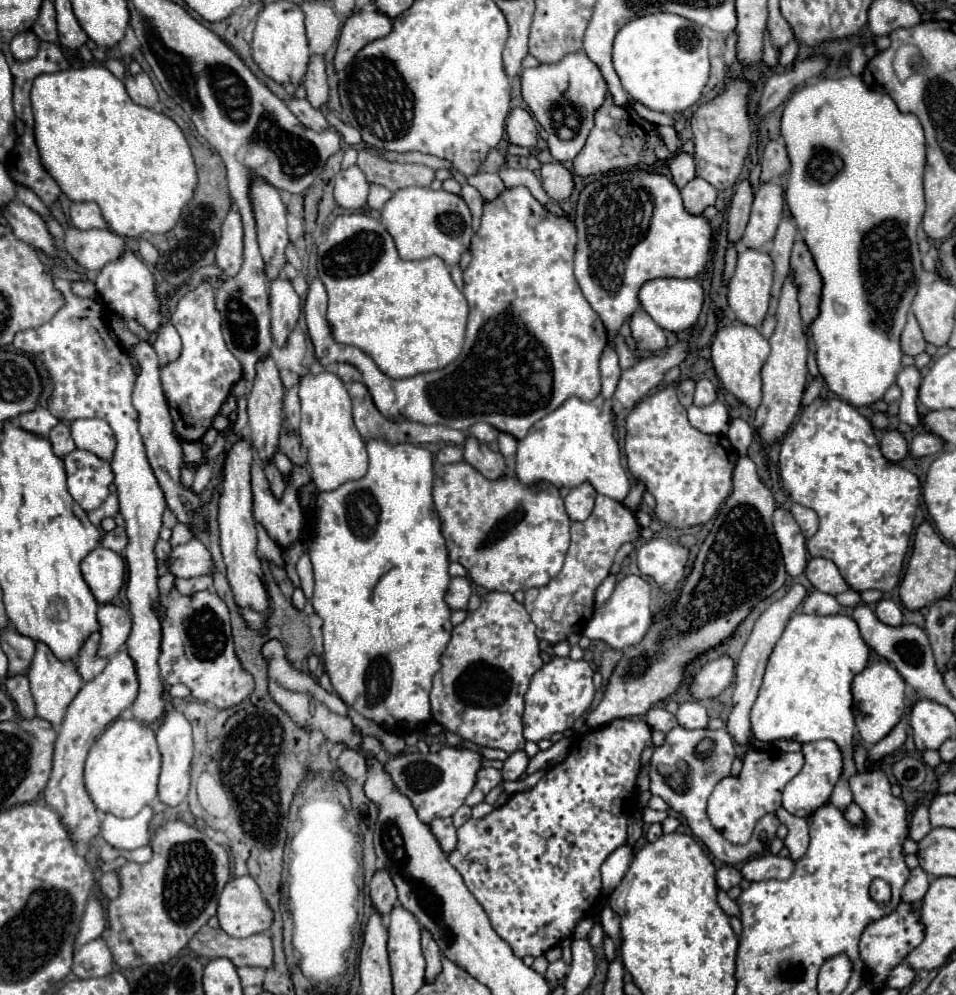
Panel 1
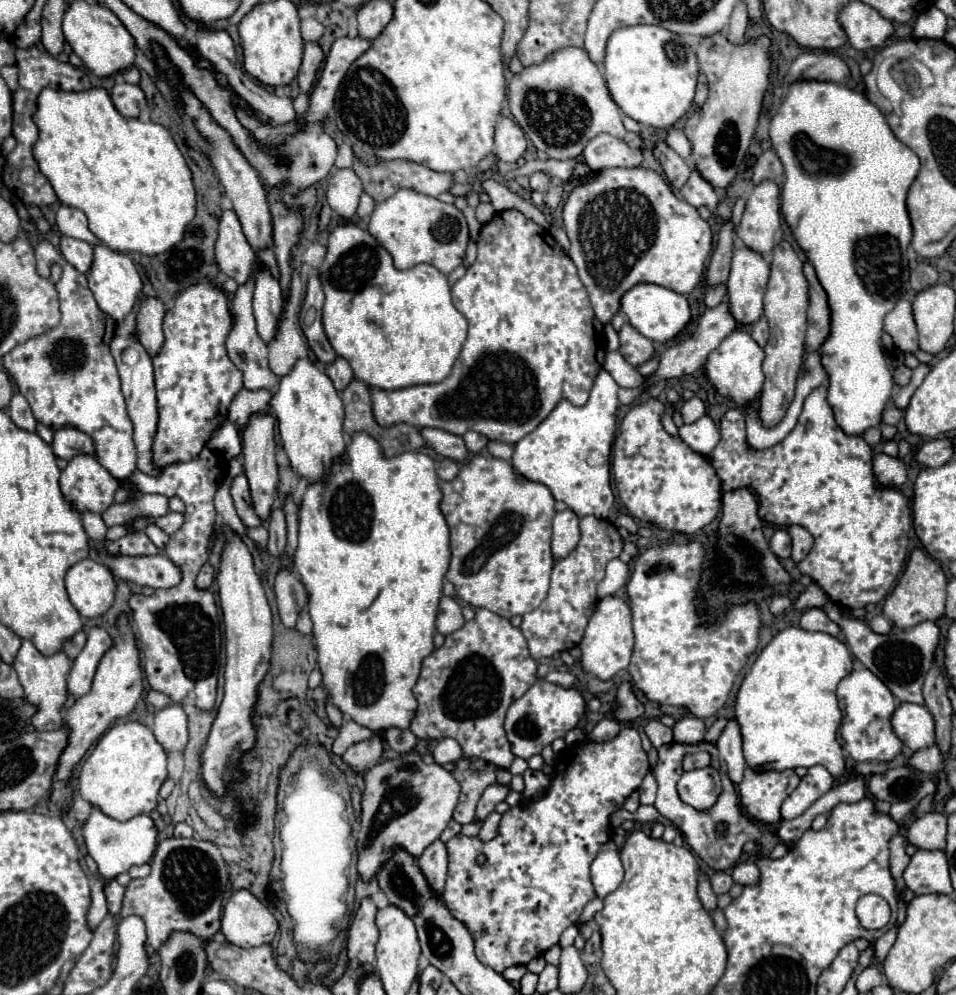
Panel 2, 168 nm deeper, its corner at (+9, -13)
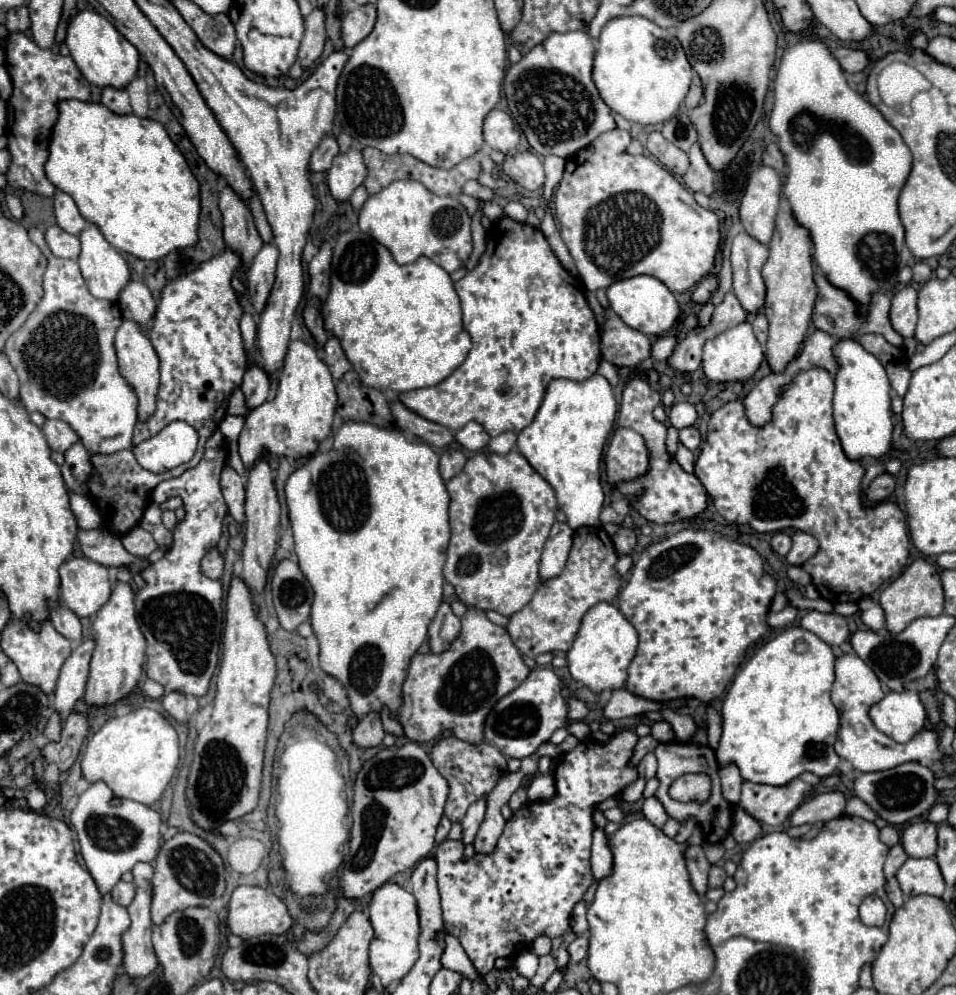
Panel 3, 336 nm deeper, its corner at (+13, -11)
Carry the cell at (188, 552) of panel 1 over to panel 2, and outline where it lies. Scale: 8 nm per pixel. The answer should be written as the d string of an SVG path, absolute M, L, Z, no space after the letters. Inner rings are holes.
M103 544L97 546L105 556L105 564L127 582L151 588L173 588L181 580L179 566L167 556L109 556L103 550Z

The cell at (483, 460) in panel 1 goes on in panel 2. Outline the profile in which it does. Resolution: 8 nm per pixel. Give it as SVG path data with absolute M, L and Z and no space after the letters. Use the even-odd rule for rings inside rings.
M423 428L419 432L425 438L425 442L429 446L433 446L435 452L445 456L445 458L459 462L459 460L465 460L469 454L461 436L455 436L455 434L449 434L445 430L437 430L437 428Z

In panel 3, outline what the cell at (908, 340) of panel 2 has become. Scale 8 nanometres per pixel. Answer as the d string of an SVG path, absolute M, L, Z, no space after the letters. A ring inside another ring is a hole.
M907 286L893 296L889 318L893 328L903 338L909 338L915 334L915 326L917 326L917 290L915 288Z

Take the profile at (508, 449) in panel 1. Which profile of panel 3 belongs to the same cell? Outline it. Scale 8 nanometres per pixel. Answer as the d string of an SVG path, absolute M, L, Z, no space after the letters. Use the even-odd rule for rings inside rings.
M503 432L499 436L493 436L487 444L487 448L495 454L507 454L509 450L515 448L515 442L517 442L517 434L515 432Z

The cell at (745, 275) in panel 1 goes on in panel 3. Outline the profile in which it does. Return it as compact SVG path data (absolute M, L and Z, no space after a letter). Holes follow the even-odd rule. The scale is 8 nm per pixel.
M741 232L731 242L731 266L733 266L733 292L747 312L759 312L765 304L765 282L761 268L767 260L767 246L755 242L747 232Z

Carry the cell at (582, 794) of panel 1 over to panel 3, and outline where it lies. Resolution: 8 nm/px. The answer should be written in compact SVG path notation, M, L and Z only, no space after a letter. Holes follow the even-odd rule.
M631 730L617 732L611 736L609 744L597 744L591 740L579 742L577 748L567 752L555 766L557 796L547 802L529 802L519 812L515 812L507 822L493 854L475 854L471 860L463 860L463 842L447 838L437 846L435 860L445 930L461 942L465 954L481 976L493 968L495 958L513 958L519 952L531 948L539 934L555 938L569 930L571 910L593 882L589 864L591 832L595 830L593 810L605 798L621 794L625 786L637 778L637 768L627 766L635 744L637 734Z

